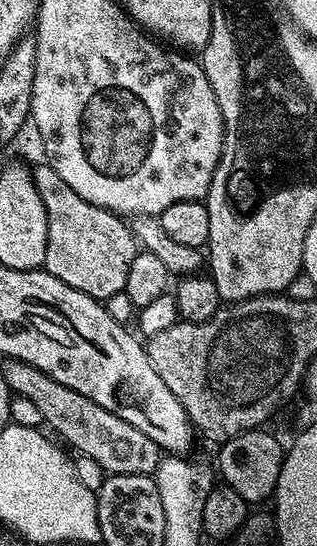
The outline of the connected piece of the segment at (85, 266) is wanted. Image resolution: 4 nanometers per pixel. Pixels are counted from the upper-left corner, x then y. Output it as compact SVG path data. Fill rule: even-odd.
M37 165L31 172L47 215L44 270L71 285L71 289L79 289L79 293L87 293L98 301L123 291L127 285L127 269L131 269L131 261L139 250L130 226L114 212L83 201L53 167Z

